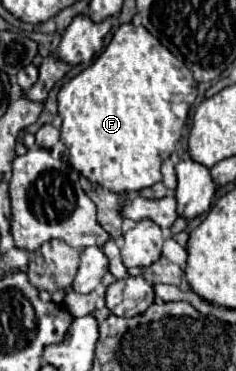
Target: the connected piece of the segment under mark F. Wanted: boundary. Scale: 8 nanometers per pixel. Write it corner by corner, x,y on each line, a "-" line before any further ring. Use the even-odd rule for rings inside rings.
121,24
113,34
113,40
103,50
95,62
81,74
65,82
57,94
59,116
63,118
61,142
67,148
67,158
71,166
111,192
143,190
161,180
161,162
175,152
181,138
181,128
185,126
189,114
189,100
193,94
193,74
191,70
175,58
153,34
143,26

